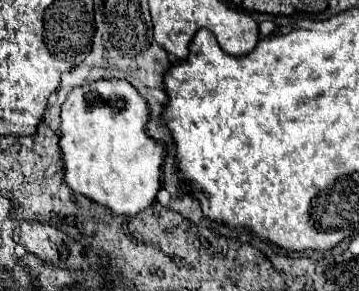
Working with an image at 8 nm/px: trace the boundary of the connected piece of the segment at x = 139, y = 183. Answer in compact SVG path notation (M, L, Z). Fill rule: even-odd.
M100 79L84 83L70 91L62 105L60 147L64 155L64 181L74 191L112 209L114 215L136 215L146 209L160 189L162 165L166 161L166 145L146 133L150 107L146 99L126 79Z

